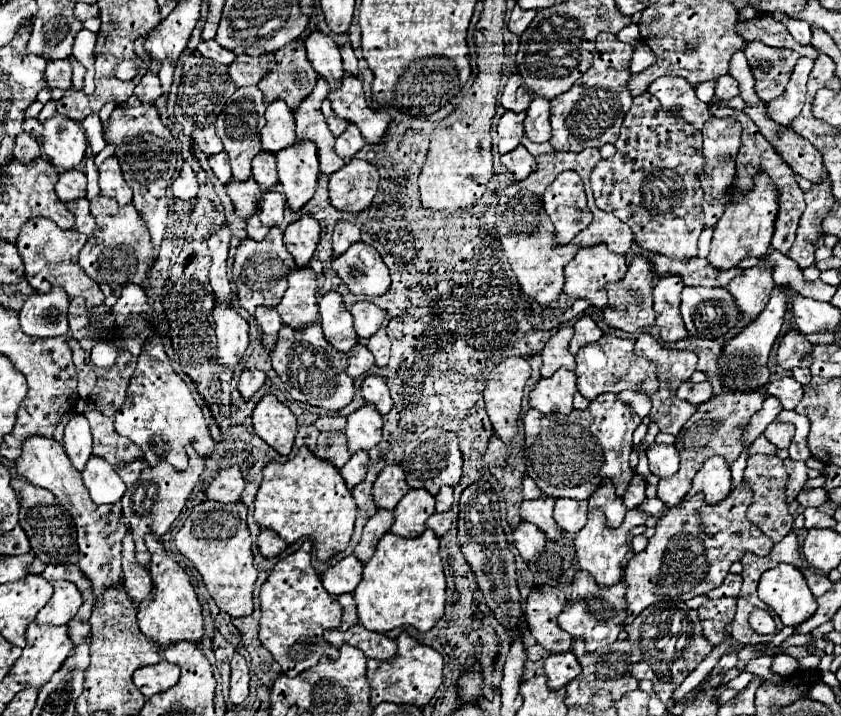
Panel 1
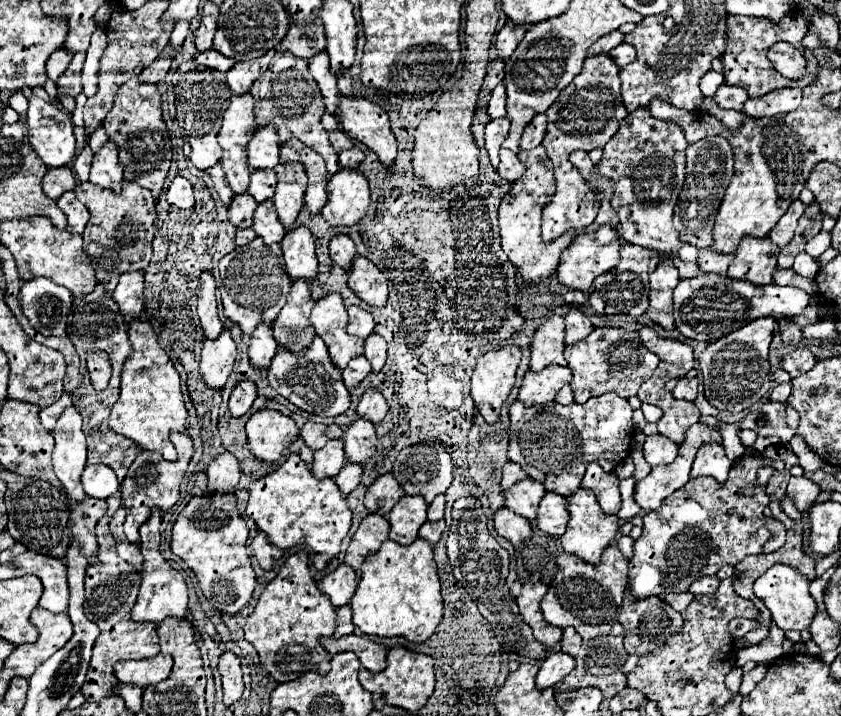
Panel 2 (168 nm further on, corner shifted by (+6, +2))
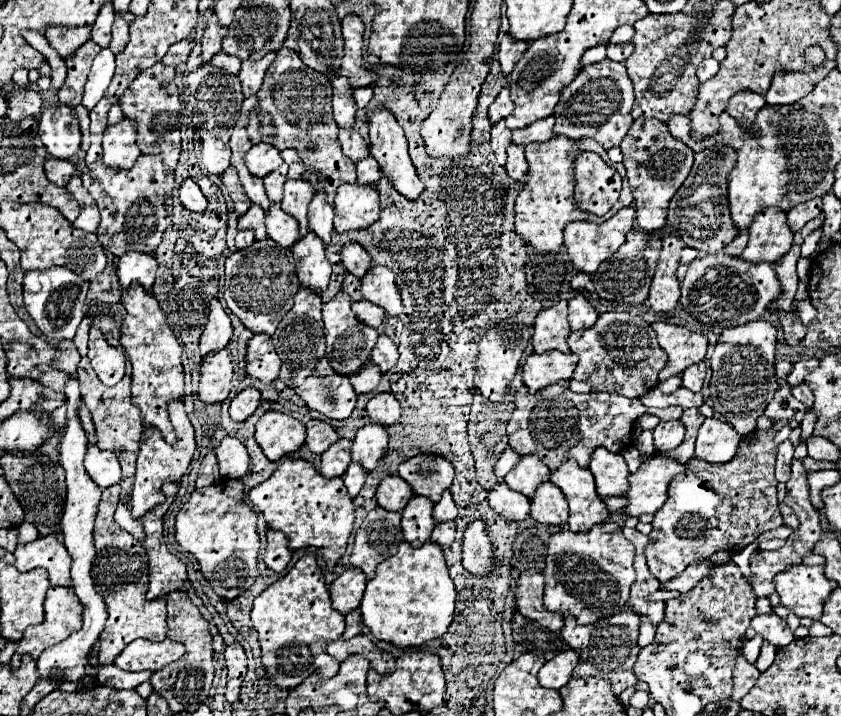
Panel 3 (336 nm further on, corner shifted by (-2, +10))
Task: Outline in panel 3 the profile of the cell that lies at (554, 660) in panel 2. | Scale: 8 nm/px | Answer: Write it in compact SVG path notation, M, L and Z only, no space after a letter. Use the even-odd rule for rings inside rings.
M573 650L559 652L553 660L545 662L545 666L539 670L539 684L545 688L559 690L571 680L571 672L579 662L579 654Z

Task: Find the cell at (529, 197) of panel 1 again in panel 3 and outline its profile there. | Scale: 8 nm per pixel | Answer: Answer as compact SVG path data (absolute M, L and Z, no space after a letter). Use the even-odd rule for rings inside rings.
M553 136L547 142L525 146L525 158L529 162L529 180L515 198L515 232L519 234L519 238L527 240L527 244L531 244L537 254L559 252L559 248L563 246L563 228L569 222L589 221L601 224L615 215L613 207L607 214L598 217L589 216L577 208L573 198L575 178L572 160L582 151L597 152L603 160L607 160L607 152L593 140L571 142L565 136Z

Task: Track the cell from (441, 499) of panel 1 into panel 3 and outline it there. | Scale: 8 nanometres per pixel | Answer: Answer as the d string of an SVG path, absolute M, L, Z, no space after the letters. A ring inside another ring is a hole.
M445 490L443 498L435 504L433 518L435 518L435 522L445 522L445 520L455 520L457 518L457 506L453 502L451 490Z

